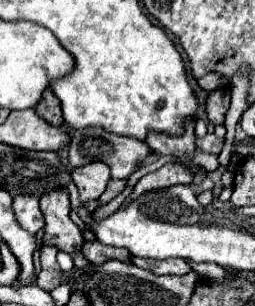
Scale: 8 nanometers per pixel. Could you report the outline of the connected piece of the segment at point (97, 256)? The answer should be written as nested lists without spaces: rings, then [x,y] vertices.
[[[86,243],[84,249],[82,249],[84,257],[92,263],[92,265],[102,265],[106,261],[112,261],[112,259],[118,259],[118,261],[124,261],[124,263],[132,263],[130,261],[130,253],[128,249],[120,249],[120,247],[110,247],[110,245],[104,245],[104,243]]]

